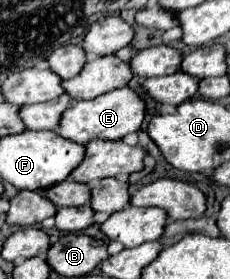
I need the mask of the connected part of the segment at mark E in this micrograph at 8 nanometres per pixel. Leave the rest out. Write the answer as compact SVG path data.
M122 87L122 89L114 89L110 93L104 93L96 99L88 99L88 101L76 101L70 109L64 111L62 119L60 119L60 135L86 145L92 139L122 139L128 133L136 133L140 131L140 125L144 121L146 115L146 103L142 101L142 97L132 91L130 87Z

